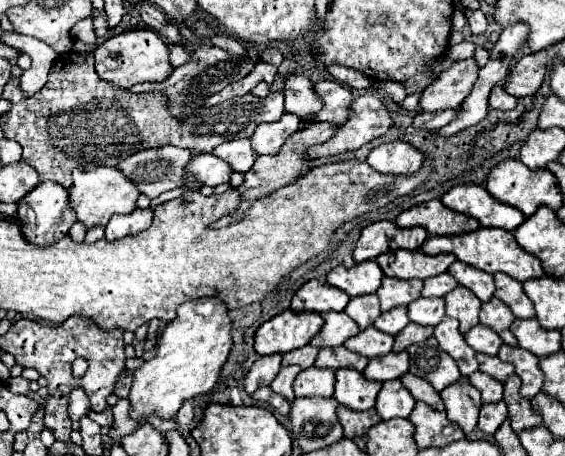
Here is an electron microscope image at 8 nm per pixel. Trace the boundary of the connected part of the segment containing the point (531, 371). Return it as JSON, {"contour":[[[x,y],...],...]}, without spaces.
{"contour":[[[501,345],[497,357],[501,361],[507,361],[515,367],[515,373],[521,377],[523,385],[521,385],[521,395],[525,399],[531,399],[533,395],[537,395],[541,391],[543,385],[543,373],[539,369],[539,361],[533,353],[521,349],[521,347],[509,347],[509,345]]]}

